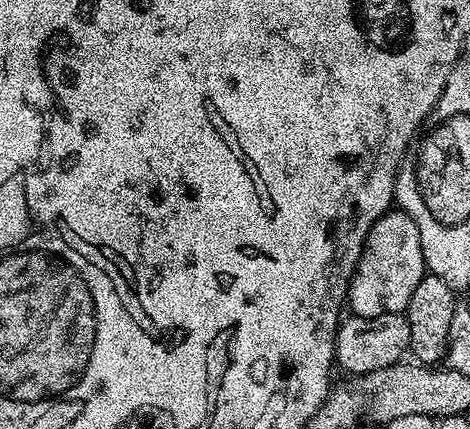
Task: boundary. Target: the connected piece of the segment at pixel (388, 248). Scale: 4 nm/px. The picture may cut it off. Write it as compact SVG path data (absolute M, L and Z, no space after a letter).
M390 208L375 223L367 236L361 259L357 261L353 278L349 282L348 309L359 318L383 316L384 314L404 314L406 308L411 304L411 296L415 293L416 286L426 274L423 248L419 240L419 228L415 228L415 220L411 220L411 216L400 208Z

